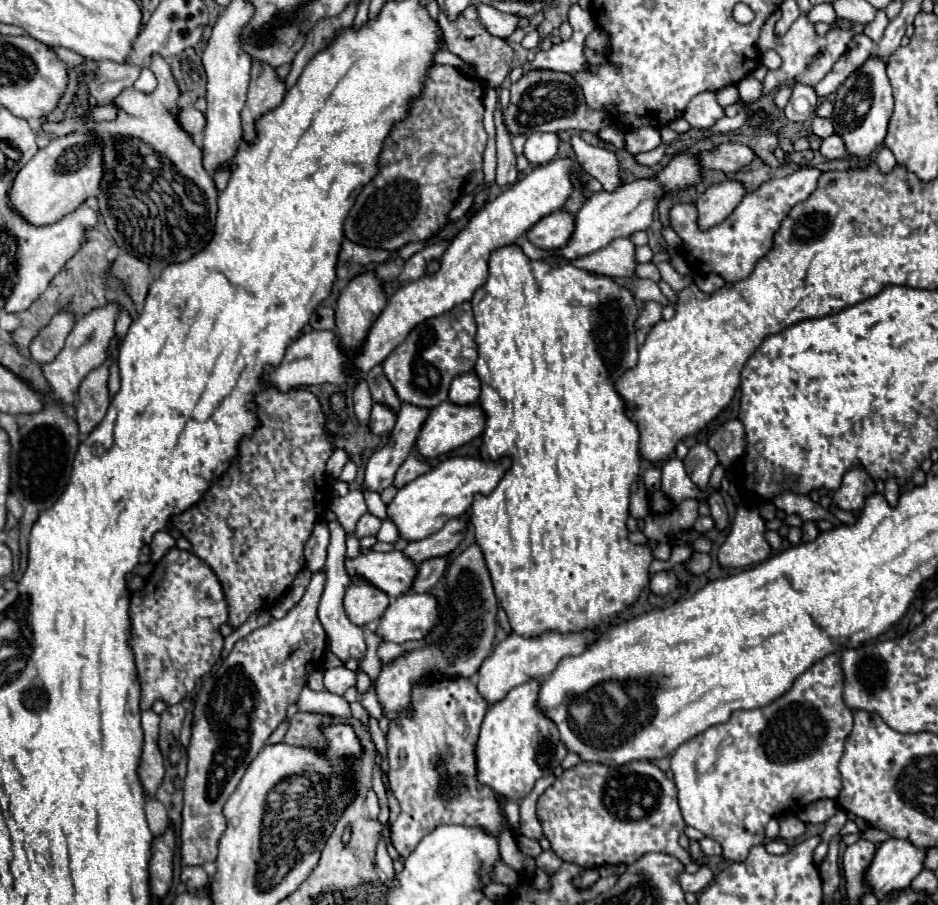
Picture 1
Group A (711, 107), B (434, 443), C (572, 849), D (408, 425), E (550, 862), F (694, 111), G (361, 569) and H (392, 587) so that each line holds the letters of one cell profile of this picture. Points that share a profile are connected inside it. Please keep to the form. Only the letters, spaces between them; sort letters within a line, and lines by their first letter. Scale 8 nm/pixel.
A F
B
C
D
E
G H

